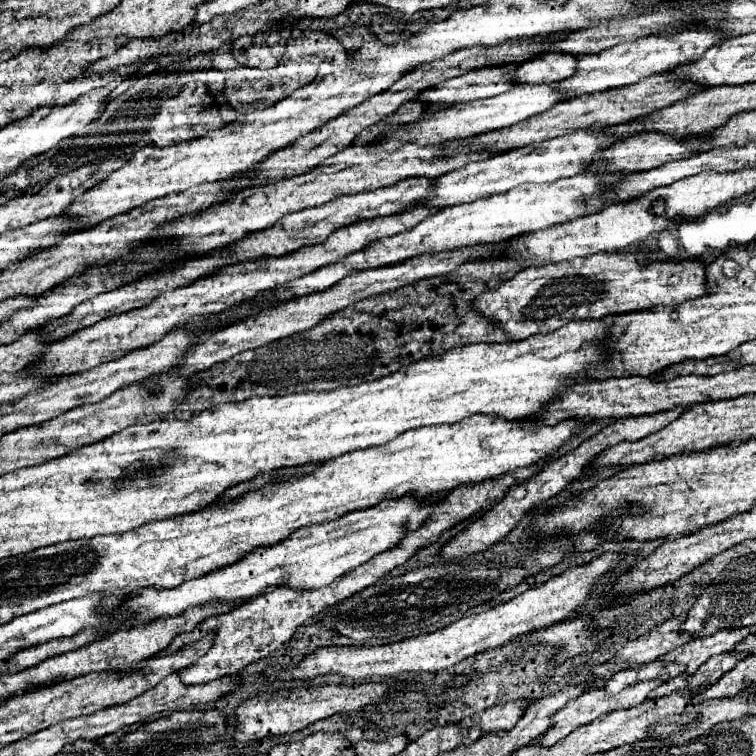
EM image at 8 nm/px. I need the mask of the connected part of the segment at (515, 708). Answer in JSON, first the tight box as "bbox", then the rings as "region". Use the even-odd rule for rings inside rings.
{"bbox":[466,701,524,733],"region":[[[512,701],[506,705],[494,705],[490,709],[478,711],[476,715],[466,719],[466,725],[478,725],[486,733],[492,733],[496,729],[512,729],[518,723],[518,717],[524,713],[524,701]]]}

